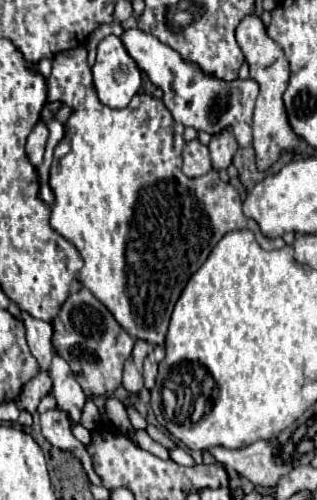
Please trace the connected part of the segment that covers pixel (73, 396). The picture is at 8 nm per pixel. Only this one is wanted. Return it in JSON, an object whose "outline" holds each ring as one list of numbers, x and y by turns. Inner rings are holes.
{"outline":[[60,356,52,358,52,380,54,380,52,396,56,398,58,406,66,408,66,412,70,414,72,424,78,426,82,410,86,406,86,394,82,392,76,378,70,374,68,362,62,360]]}

